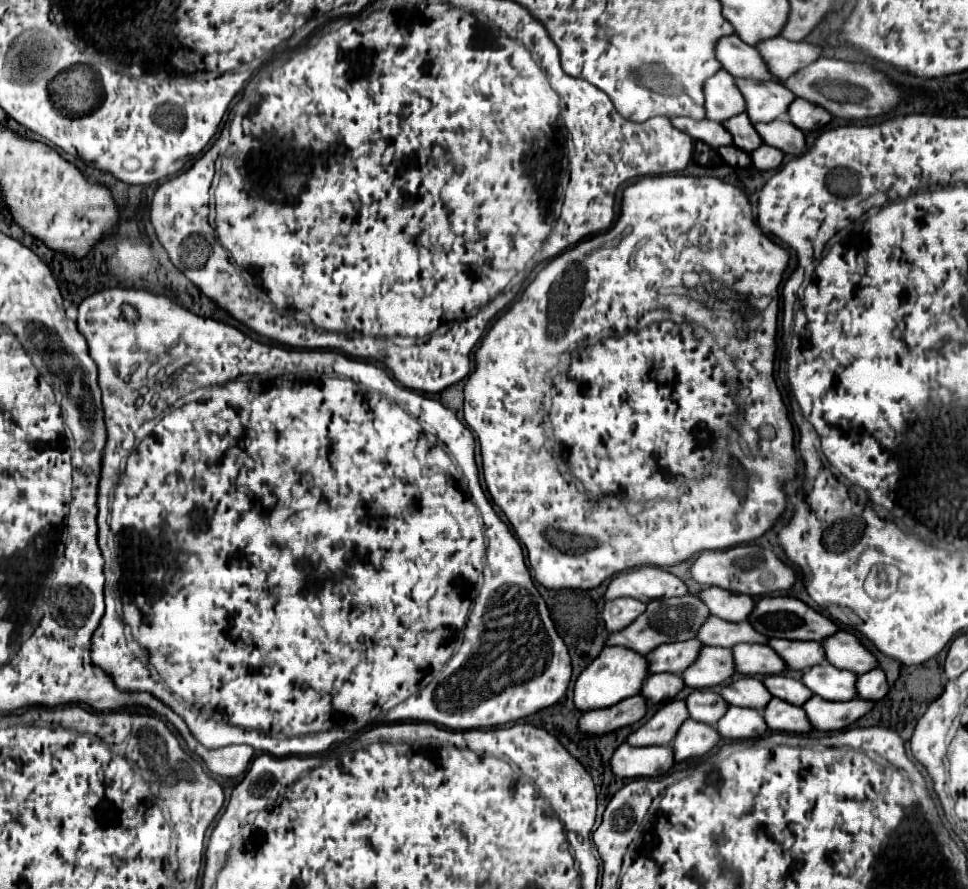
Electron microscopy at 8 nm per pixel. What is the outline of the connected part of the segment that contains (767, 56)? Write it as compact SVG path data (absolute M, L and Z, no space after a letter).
M781 37L767 39L757 45L763 59L769 65L769 71L783 79L789 79L789 75L797 73L801 67L807 67L809 63L815 63L823 55L823 47L807 43L807 41L787 41Z

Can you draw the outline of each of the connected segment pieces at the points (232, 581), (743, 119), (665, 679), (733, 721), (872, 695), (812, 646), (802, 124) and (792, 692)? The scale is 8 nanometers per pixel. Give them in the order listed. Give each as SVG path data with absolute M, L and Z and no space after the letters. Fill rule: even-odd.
M119 286L93 293L79 305L77 329L87 339L89 355L99 369L97 381L103 393L107 427L107 443L97 489L97 527L101 551L105 549L109 533L107 515L111 493L117 475L124 467L123 461L129 456L111 503L111 531L115 535L117 557L115 560L112 558L110 569L106 571L104 592L112 597L107 597L103 619L91 639L93 663L113 679L119 691L149 691L151 695L157 695L157 699L161 699L167 707L173 707L173 711L185 719L191 735L203 747L217 749L227 745L251 745L255 751L263 751L273 757L317 755L359 731L395 721L427 721L453 731L505 725L551 707L565 695L573 671L569 651L563 639L557 635L557 629L549 617L549 609L531 581L519 541L499 519L479 485L473 433L455 417L451 409L443 407L435 399L427 399L401 387L379 365L331 351L295 351L279 345L265 345L231 325L193 315L191 311L173 303L169 297L155 295L145 289L121 289ZM163 357L169 357L169 365L165 365ZM155 363L161 363L159 371L169 377L171 385L163 381L163 391L159 389L155 403L143 403L137 407L135 401L139 397L139 389L151 377L149 367ZM197 387L211 389L201 401L185 403L181 409L167 413L155 425L153 433L131 451L135 443L135 431L145 421L157 417L163 409L175 403L175 399ZM307 565L311 565L311 591ZM115 601L118 604L121 602L123 617L117 613ZM125 625L131 627L131 635L141 649L149 651L147 663L135 659L127 649ZM149 667L155 671L151 673Z
M745 113L727 119L727 123L723 123L723 127L733 135L735 145L737 145L739 149L747 151L747 153L751 153L751 151L755 151L757 147L763 145L761 135L757 135L751 119L749 119Z
M657 673L649 675L641 695L647 697L651 703L667 703L675 699L685 689L685 683L681 683L681 675L675 673Z
M729 707L717 723L717 731L727 739L755 739L767 733L761 711L749 707Z
M873 669L869 673L863 673L857 681L857 693L861 699L869 699L869 701L879 701L889 693L889 683L887 683L887 675L883 669Z
M771 639L773 647L789 665L789 669L809 669L825 661L825 649L817 641L789 641L789 639Z
M795 99L789 107L789 117L791 117L791 123L801 131L817 131L833 119L829 111L825 111L823 107L817 107L817 103L809 103L807 99Z
M771 675L771 677L765 677L763 683L773 693L773 697L779 697L779 699L793 703L793 705L803 705L805 699L813 697L813 693L801 681L791 679L791 677Z

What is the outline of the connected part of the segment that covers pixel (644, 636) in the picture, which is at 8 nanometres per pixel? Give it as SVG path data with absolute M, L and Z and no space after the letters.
M685 595L685 597L671 597L671 599L655 599L647 605L647 611L637 617L635 623L625 627L623 631L611 633L607 639L607 645L623 645L629 647L641 655L647 655L649 651L657 649L663 643L673 643L673 641L687 641L697 635L697 627L709 617L709 609L697 595Z

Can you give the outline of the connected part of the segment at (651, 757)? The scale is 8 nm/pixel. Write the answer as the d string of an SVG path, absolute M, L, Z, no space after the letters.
M623 743L611 757L613 773L619 777L661 777L673 767L669 745L631 747Z

